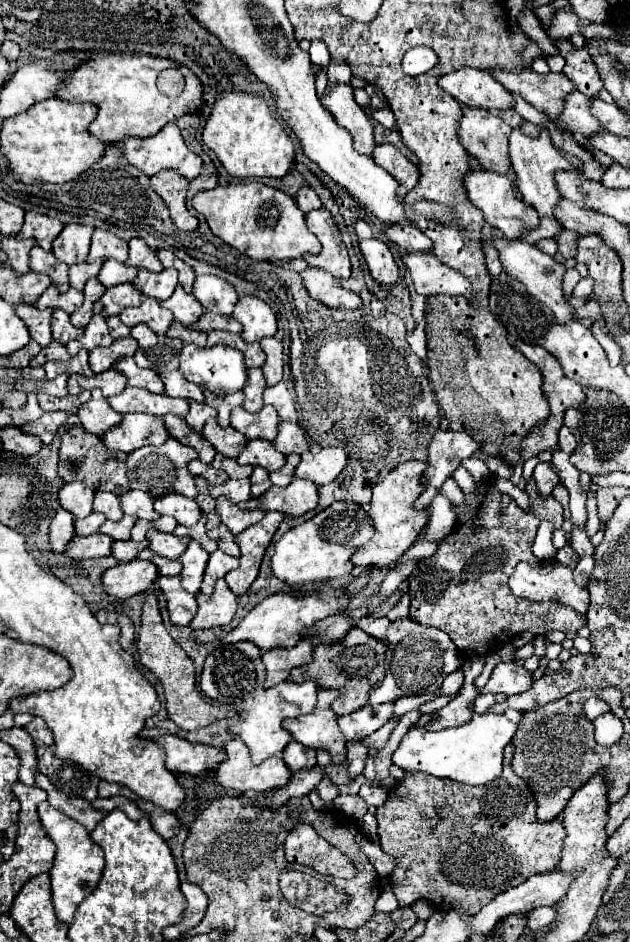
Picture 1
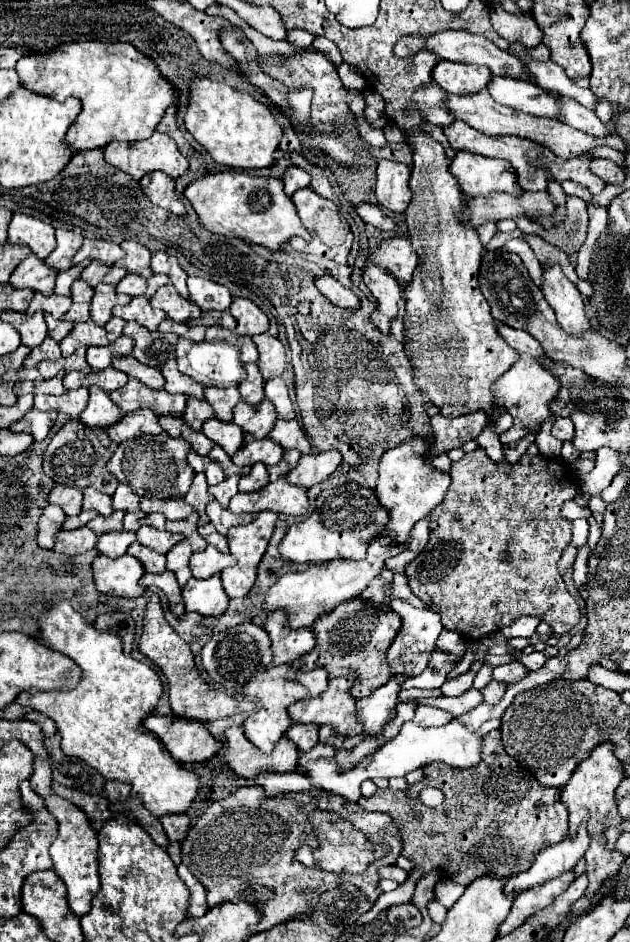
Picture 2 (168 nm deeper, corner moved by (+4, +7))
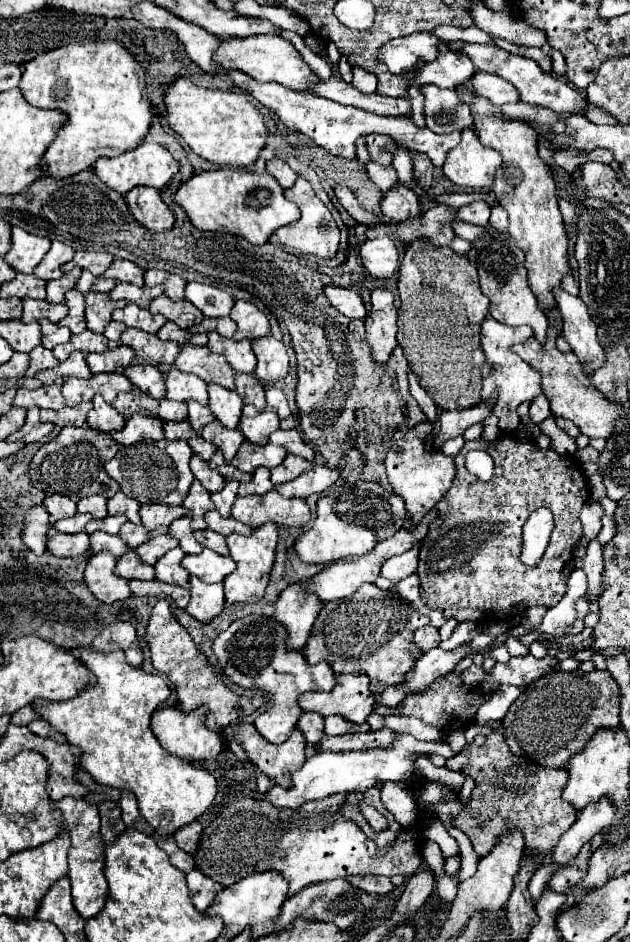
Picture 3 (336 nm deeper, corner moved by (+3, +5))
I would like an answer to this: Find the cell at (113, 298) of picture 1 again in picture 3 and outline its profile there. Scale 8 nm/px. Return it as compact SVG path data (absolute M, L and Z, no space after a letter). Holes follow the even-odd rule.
M88 292L86 294L86 322L88 328L96 334L102 334L108 322L112 320L112 310L122 308L120 302L110 300L104 292Z

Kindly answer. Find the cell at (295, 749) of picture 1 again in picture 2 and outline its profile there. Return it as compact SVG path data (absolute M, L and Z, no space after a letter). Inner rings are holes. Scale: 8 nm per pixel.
M291 724L287 730L287 738L297 744L301 752L311 750L319 742L319 728L315 724Z

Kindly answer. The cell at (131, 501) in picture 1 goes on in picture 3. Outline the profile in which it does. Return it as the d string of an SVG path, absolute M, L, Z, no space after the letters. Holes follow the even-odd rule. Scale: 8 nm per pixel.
M118 490L110 500L108 500L108 514L126 514L130 522L140 524L140 514L138 514L140 504L132 498L128 498L122 490Z

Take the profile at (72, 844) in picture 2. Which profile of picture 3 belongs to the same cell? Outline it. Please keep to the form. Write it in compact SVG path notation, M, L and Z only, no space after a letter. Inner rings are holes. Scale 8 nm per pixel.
M72 796L56 802L56 808L62 810L64 824L68 826L68 832L72 838L72 846L68 850L68 864L70 864L68 878L72 882L72 900L80 916L88 920L104 908L106 894L108 894L108 882L102 872L104 870L104 842L100 838L98 808L94 804L84 802L82 798L72 798Z

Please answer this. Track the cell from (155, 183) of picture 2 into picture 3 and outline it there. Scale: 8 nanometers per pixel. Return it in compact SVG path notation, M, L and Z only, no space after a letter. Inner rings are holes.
M138 186L126 194L126 202L134 218L150 232L170 230L174 226L174 212L160 198L160 192L150 186Z

